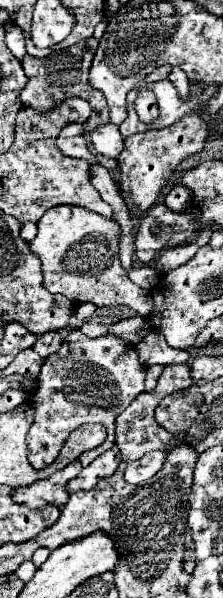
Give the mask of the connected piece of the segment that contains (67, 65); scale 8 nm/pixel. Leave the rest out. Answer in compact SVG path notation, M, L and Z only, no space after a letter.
M90 37L90 39L84 39L68 49L54 51L44 59L26 55L22 59L22 67L28 77L28 83L20 95L22 103L26 107L36 107L36 111L52 111L52 107L58 107L64 99L68 99L68 95L74 95L74 97L86 99L92 105L92 115L98 115L94 111L96 105L100 105L100 103L96 103L96 99L104 99L104 95L88 85L88 69L90 69L92 57L96 53L96 47L98 47L98 39Z

